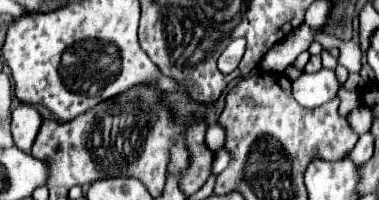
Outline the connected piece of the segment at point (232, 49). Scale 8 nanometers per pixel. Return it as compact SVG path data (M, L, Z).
M238 38L238 40L230 42L230 46L222 52L222 56L218 58L218 68L226 74L232 72L238 66L242 54L244 54L244 38Z

